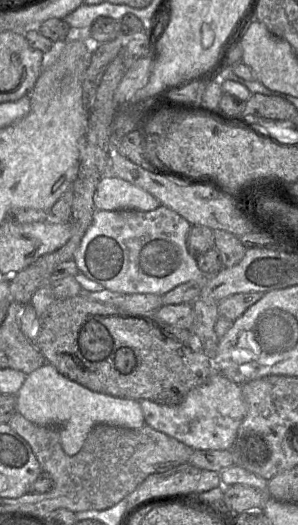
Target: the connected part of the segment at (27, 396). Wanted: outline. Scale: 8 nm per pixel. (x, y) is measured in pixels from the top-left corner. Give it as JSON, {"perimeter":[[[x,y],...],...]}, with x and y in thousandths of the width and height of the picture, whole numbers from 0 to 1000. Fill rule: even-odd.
{"perimeter":[[[154,686],[144,697],[87,714],[54,756],[57,783],[91,800],[131,811],[198,817],[205,850],[232,869],[272,857],[302,819],[326,808],[376,808],[436,817],[487,811],[463,762],[309,745],[211,716]]]}

